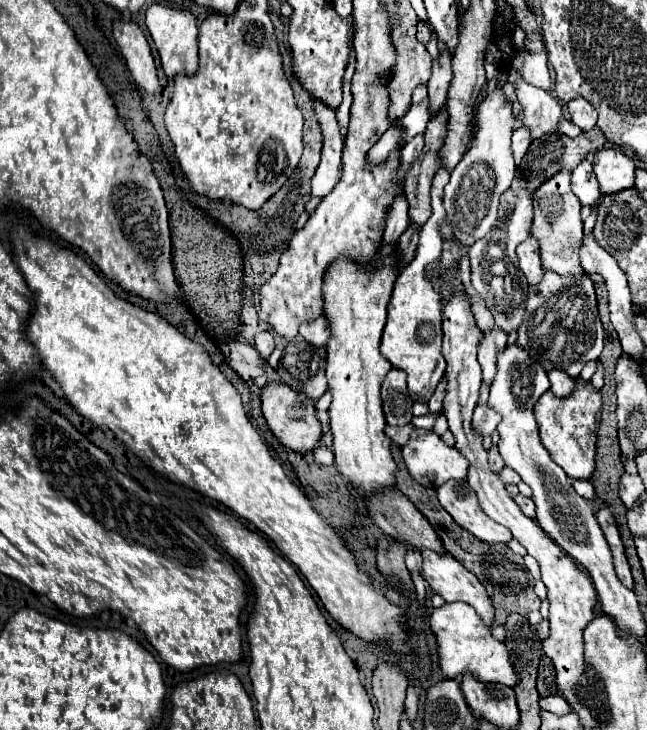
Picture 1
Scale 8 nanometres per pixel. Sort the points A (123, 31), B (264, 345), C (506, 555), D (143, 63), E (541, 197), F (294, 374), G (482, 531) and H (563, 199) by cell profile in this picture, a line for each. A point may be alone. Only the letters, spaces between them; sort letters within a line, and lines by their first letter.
A D
B
C
E H
F
G

